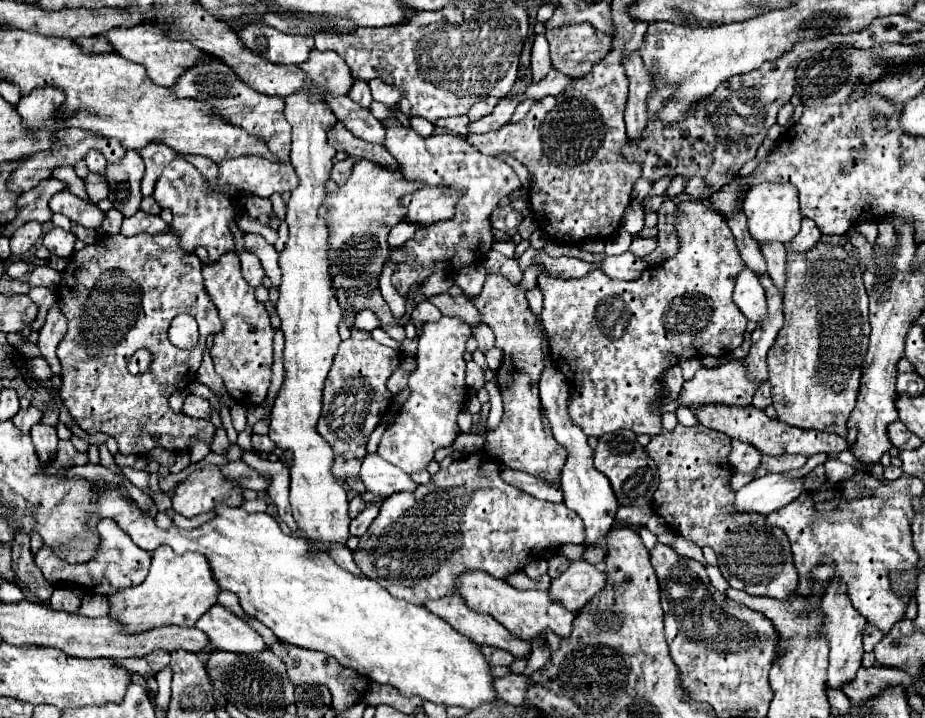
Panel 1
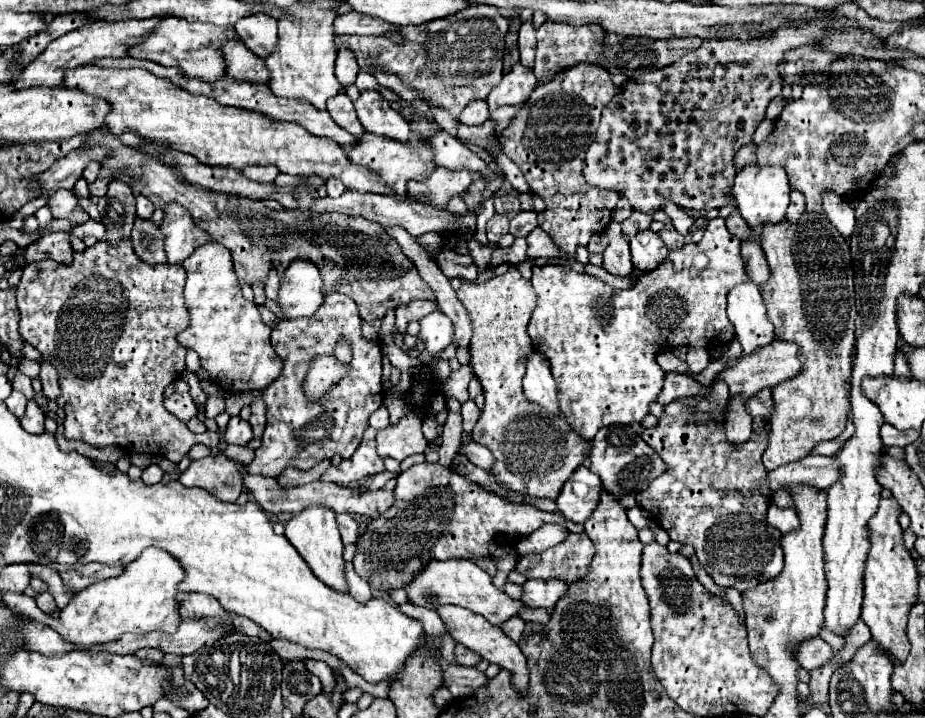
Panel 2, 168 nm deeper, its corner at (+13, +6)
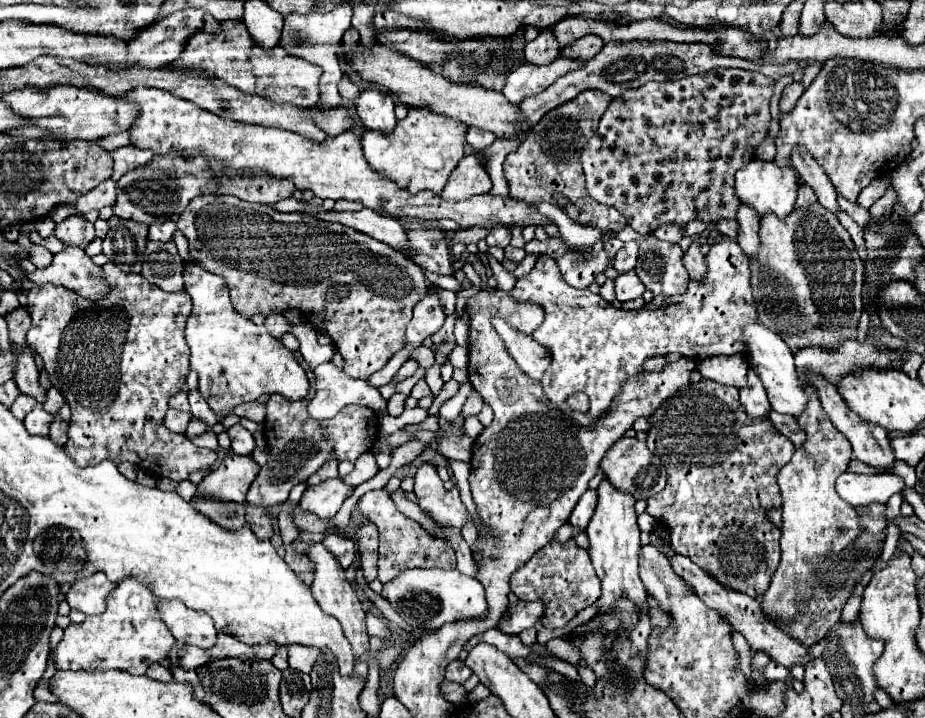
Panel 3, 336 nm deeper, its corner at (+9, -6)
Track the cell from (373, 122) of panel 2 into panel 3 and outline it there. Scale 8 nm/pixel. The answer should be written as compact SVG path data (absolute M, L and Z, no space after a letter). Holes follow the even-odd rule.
M367 88L359 92L359 98L355 100L357 114L361 118L361 124L367 130L379 130L379 132L391 132L397 124L395 112L393 112L393 98L381 88Z

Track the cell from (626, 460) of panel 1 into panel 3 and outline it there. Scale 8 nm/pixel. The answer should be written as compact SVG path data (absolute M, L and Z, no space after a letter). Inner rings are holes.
M627 436L617 440L605 452L605 458L601 462L601 470L611 480L611 484L615 488L633 494L635 500L641 500L641 498L647 500L647 498L655 496L657 492L661 492L665 486L665 478L667 478L665 468L661 468L661 460L649 452L645 442L639 442L637 438L627 438Z

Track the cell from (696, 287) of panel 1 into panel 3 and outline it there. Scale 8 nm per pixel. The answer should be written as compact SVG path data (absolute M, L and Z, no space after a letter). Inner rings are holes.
M723 240L719 244L713 244L711 250L707 252L707 266L709 270L705 274L705 280L689 282L689 288L683 296L657 296L651 304L645 304L641 310L621 310L605 302L599 294L593 294L589 288L579 290L569 286L563 280L555 260L551 260L549 256L539 256L533 270L527 276L519 278L509 294L515 302L531 302L541 306L545 312L545 320L533 332L533 338L553 354L551 366L545 370L541 380L547 398L553 404L557 404L567 416L577 420L581 426L591 426L599 416L607 412L615 396L621 392L621 386L625 384L625 380L645 372L643 364L651 356L663 356L663 354L675 352L685 358L705 360L719 354L745 352L743 328L751 322L759 322L755 300L751 294L751 284L749 284L749 278L751 278L749 258L743 254L743 250L735 240ZM577 392L585 392L591 400L591 408L587 414L575 412L567 406L567 398Z

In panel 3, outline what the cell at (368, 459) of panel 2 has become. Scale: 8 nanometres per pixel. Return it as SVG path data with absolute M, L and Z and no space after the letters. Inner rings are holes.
M335 478L335 480L327 480L319 486L311 486L303 492L301 496L301 502L299 506L305 510L305 512L311 512L315 516L319 516L321 520L331 520L343 500L351 494L351 486L347 486L341 478Z

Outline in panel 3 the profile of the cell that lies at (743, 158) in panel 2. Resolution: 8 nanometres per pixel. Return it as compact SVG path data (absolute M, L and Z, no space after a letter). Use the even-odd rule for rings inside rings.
M765 136L765 140L759 144L759 148L755 150L755 158L765 160L765 162L771 162L775 158L775 144L771 136Z

